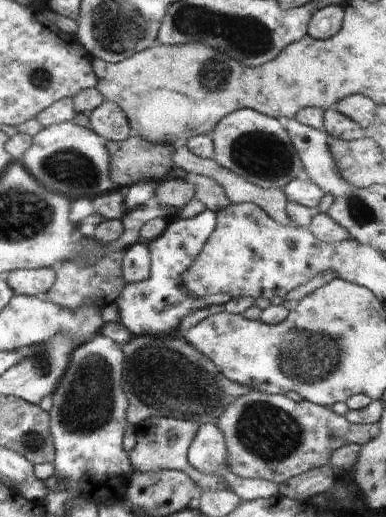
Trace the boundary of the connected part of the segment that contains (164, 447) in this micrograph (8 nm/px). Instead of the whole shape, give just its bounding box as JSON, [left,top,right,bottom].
[129,416,227,492]

